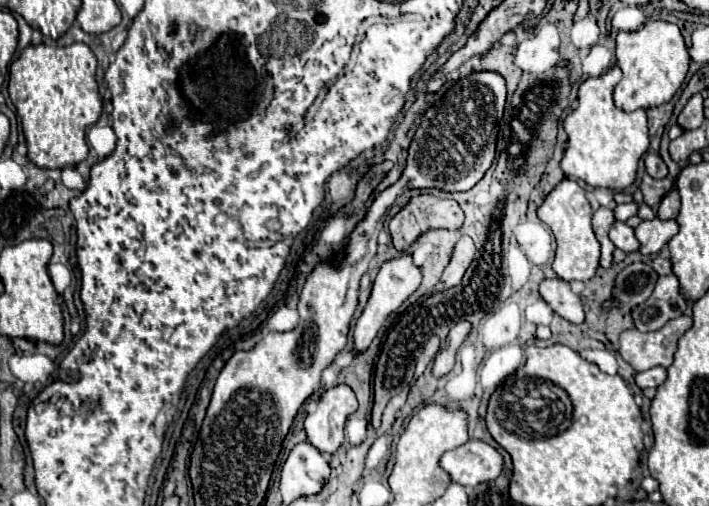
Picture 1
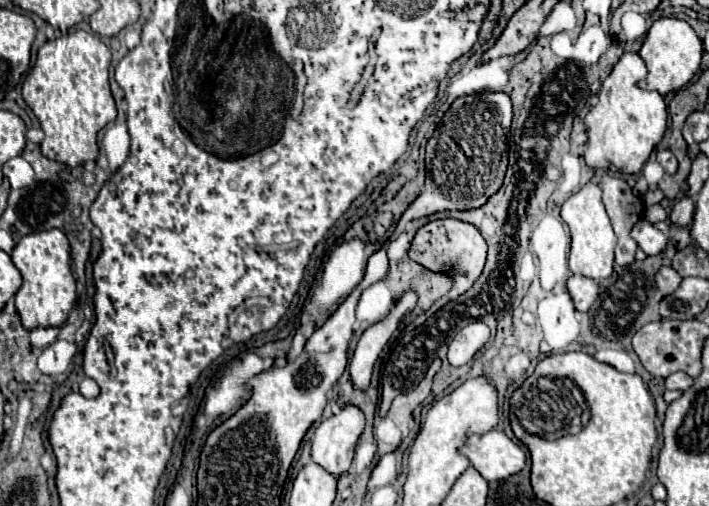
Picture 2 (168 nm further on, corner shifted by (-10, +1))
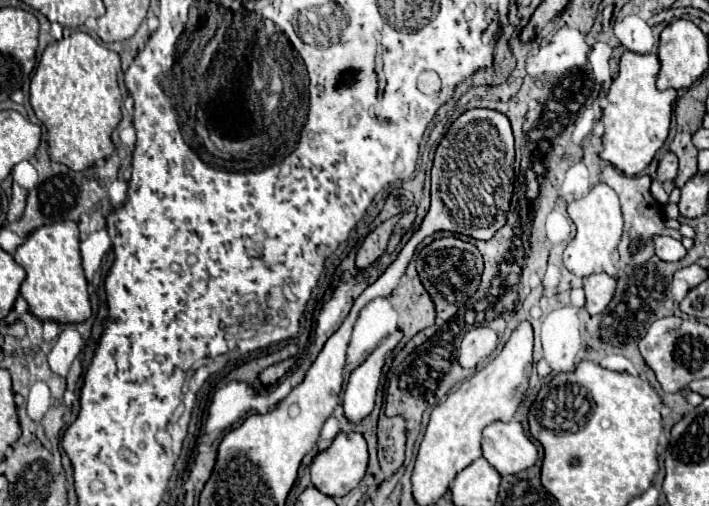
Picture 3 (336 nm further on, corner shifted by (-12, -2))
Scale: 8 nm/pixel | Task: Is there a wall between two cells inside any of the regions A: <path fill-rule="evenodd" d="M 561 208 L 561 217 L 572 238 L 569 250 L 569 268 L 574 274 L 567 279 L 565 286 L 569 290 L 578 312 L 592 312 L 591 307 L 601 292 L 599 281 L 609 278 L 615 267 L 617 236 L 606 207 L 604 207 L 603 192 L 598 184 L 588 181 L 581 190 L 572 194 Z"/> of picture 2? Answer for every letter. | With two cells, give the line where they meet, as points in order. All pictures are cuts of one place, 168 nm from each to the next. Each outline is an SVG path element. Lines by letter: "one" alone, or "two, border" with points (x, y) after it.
A: two, border (574, 275), (586, 275), (598, 281)

